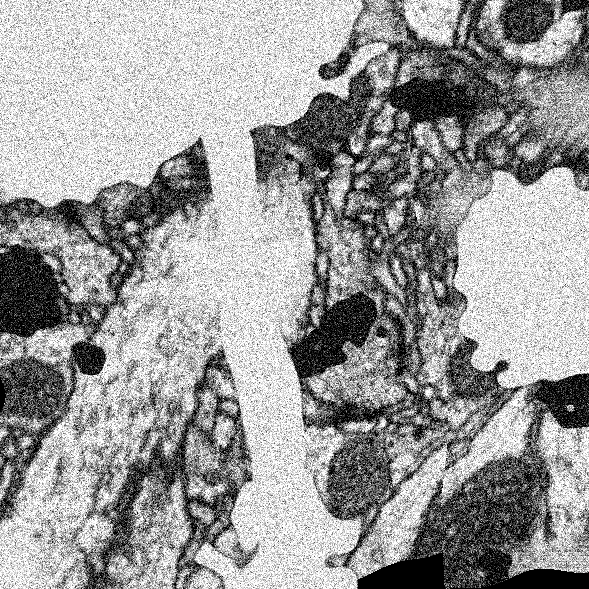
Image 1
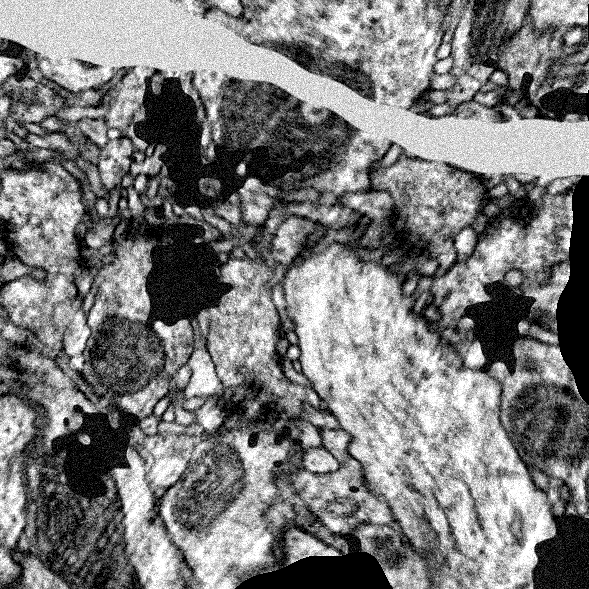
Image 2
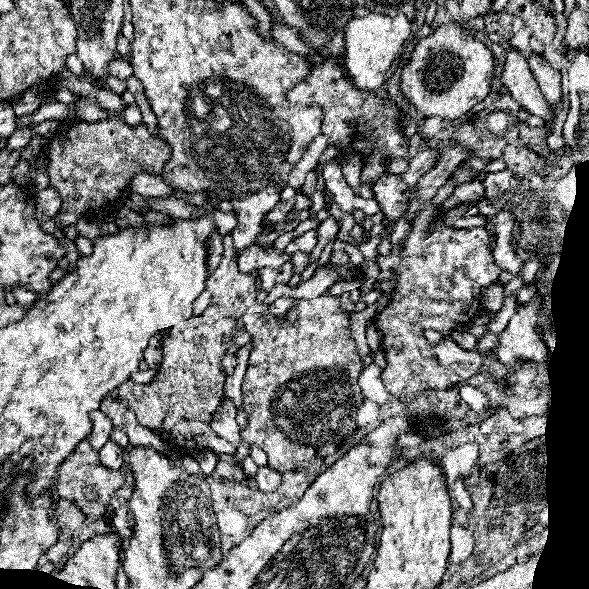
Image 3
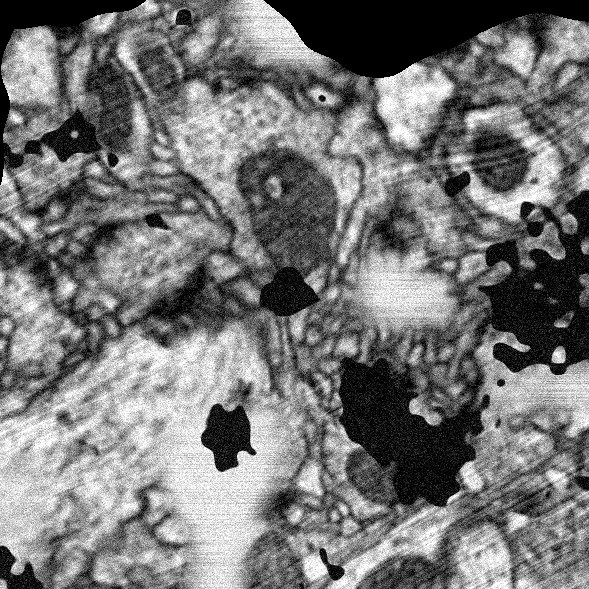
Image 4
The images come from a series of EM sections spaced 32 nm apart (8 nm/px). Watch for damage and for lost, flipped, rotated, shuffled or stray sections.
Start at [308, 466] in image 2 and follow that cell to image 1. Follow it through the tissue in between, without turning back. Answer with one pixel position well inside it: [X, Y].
[224, 428]

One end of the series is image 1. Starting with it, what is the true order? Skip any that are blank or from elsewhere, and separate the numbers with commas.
1, 3, 4, 2

